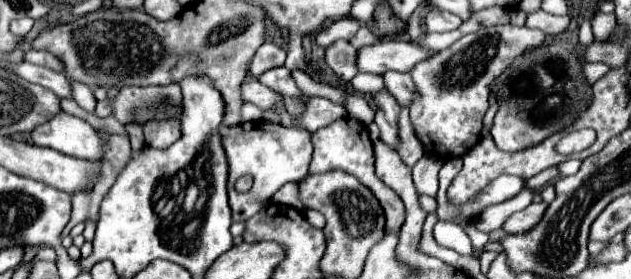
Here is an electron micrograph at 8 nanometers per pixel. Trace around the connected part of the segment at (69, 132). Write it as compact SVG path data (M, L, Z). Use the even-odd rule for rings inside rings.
M60 112L50 122L36 126L32 130L32 140L38 146L88 160L102 160L106 150L106 140L96 128L66 112Z

